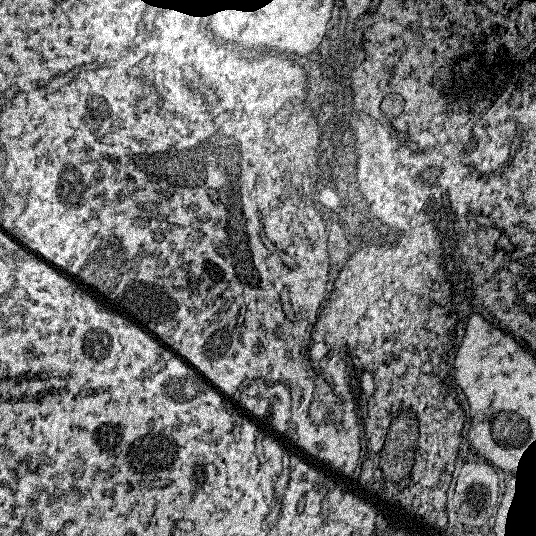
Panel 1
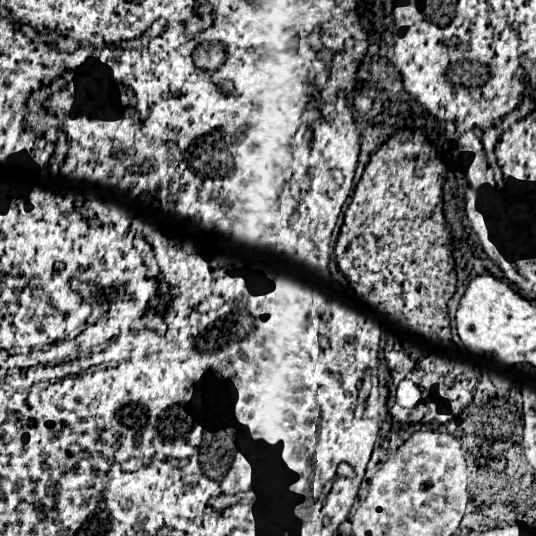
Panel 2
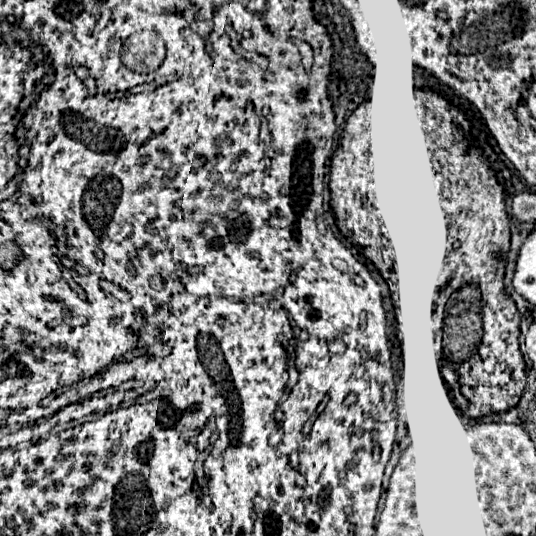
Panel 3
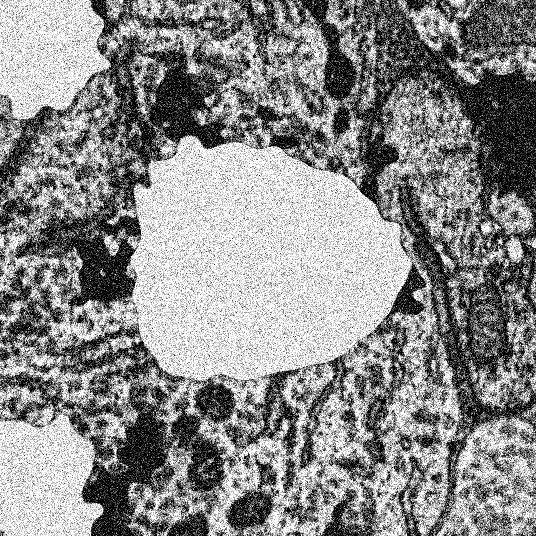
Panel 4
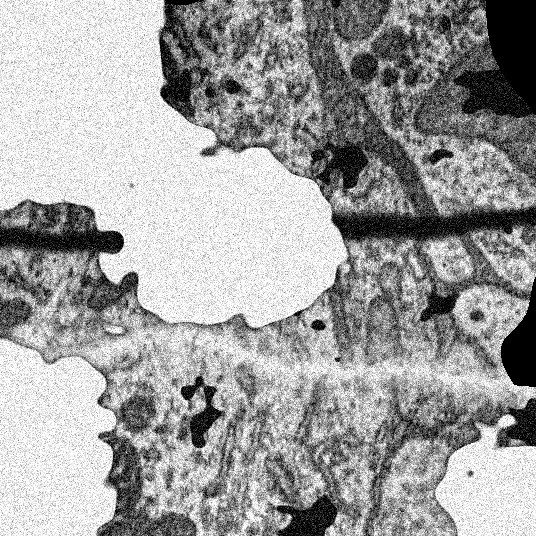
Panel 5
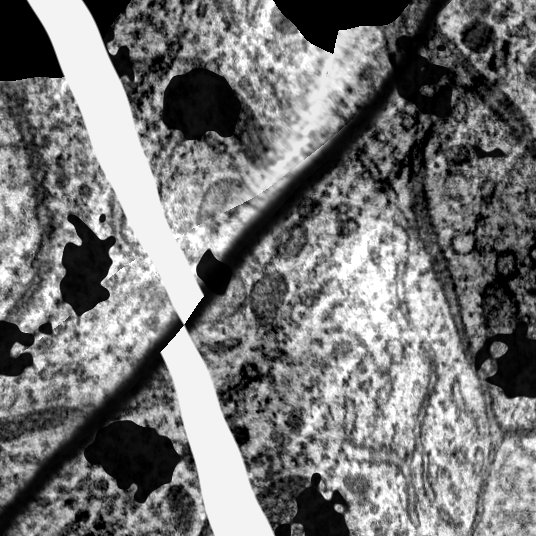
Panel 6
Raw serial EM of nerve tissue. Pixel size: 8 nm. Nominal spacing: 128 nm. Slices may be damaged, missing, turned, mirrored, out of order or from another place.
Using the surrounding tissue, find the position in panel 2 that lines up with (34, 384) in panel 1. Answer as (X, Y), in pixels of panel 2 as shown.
(45, 373)

